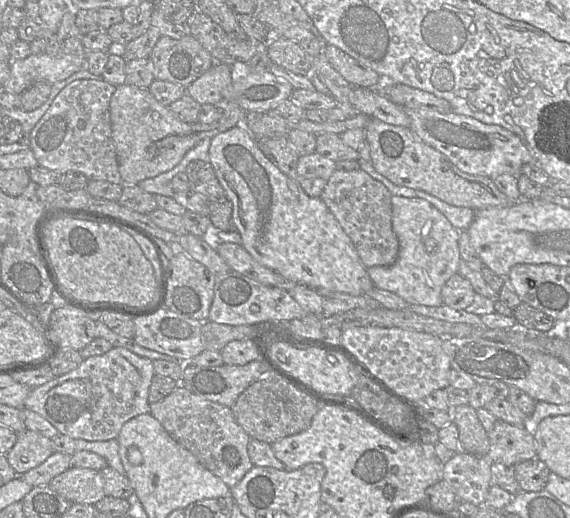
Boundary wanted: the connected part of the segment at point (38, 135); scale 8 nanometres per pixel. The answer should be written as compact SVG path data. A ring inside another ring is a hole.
M78 79L65 86L30 132L30 148L38 165L62 174L78 171L89 181L121 184L109 113L110 100L115 90L115 86L102 79Z

